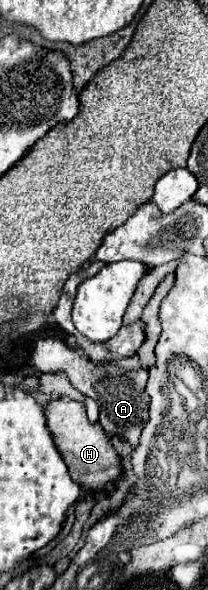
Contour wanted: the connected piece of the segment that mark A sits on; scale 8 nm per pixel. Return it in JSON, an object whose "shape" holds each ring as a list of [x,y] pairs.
{"shape":[[[59,338],[39,340],[33,348],[31,364],[39,372],[51,372],[51,374],[65,372],[75,388],[79,388],[83,394],[91,396],[97,402],[99,412],[101,412],[99,422],[101,422],[103,430],[109,436],[123,438],[125,442],[129,442],[131,448],[137,448],[143,424],[147,424],[147,402],[149,402],[149,396],[145,394],[147,370],[131,372],[131,370],[119,368],[109,362],[95,364],[85,354],[79,354],[77,350],[65,346],[65,342],[61,342]]]}

